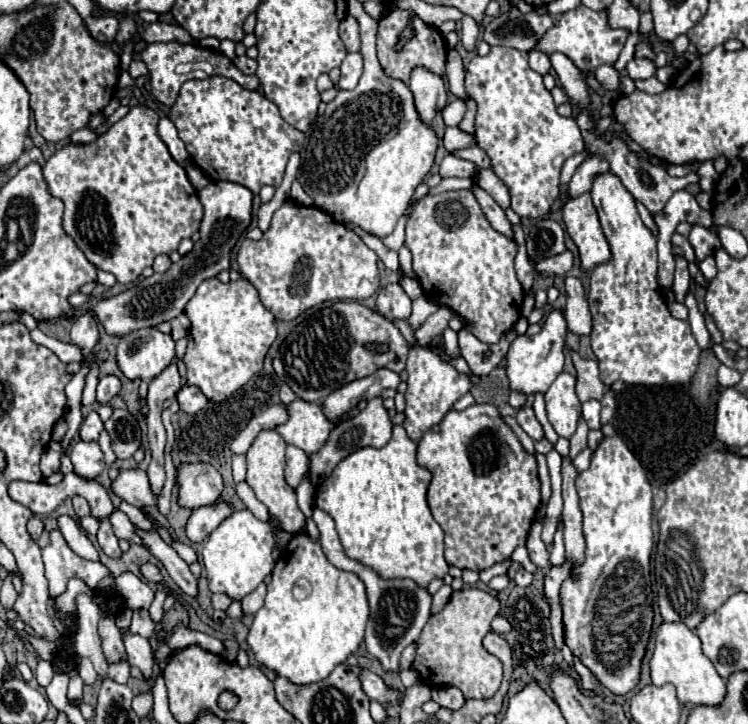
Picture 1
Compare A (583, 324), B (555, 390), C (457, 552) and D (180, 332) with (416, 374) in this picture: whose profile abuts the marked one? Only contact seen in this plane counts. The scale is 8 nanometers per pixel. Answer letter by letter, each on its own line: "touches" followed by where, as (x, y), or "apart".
A: apart
B: apart
C: touches (435, 424)
D: apart

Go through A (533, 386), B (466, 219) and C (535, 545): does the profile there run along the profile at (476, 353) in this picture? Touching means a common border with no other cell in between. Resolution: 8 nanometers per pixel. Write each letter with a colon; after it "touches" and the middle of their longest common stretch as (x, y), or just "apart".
A: touches (507, 349)
B: touches (484, 341)
C: apart

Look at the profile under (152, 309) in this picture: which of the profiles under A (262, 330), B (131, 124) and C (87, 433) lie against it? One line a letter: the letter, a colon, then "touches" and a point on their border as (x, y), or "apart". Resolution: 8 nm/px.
A: touches (196, 289)
B: touches (202, 210)
C: apart

